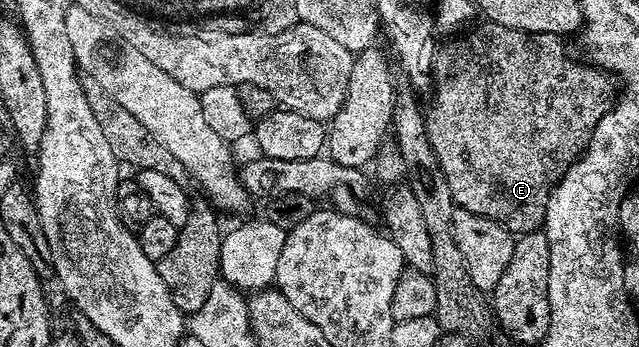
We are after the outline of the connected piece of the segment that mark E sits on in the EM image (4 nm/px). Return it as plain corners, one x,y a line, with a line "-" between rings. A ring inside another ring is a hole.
485,21
483,25
477,30
469,29
451,40
445,41
448,43
445,46
443,43
437,49
432,59
430,71
432,86
434,91
436,90
436,99
433,100
432,107
429,109
427,107
424,127
428,142
432,145
434,156
438,156
438,164
442,168
446,184
450,186
450,196
453,203
459,209
474,212
474,216
486,216
486,220
494,220
505,226
513,236
519,236
543,227
546,204
552,195
552,189
560,183
560,178
563,177
568,167
584,153
599,120
612,109
616,98
616,93
614,94
615,83
609,73
584,62
579,65
578,59
568,55
568,50
564,47
565,39
559,34
531,34
525,30
506,28
502,24
489,21

